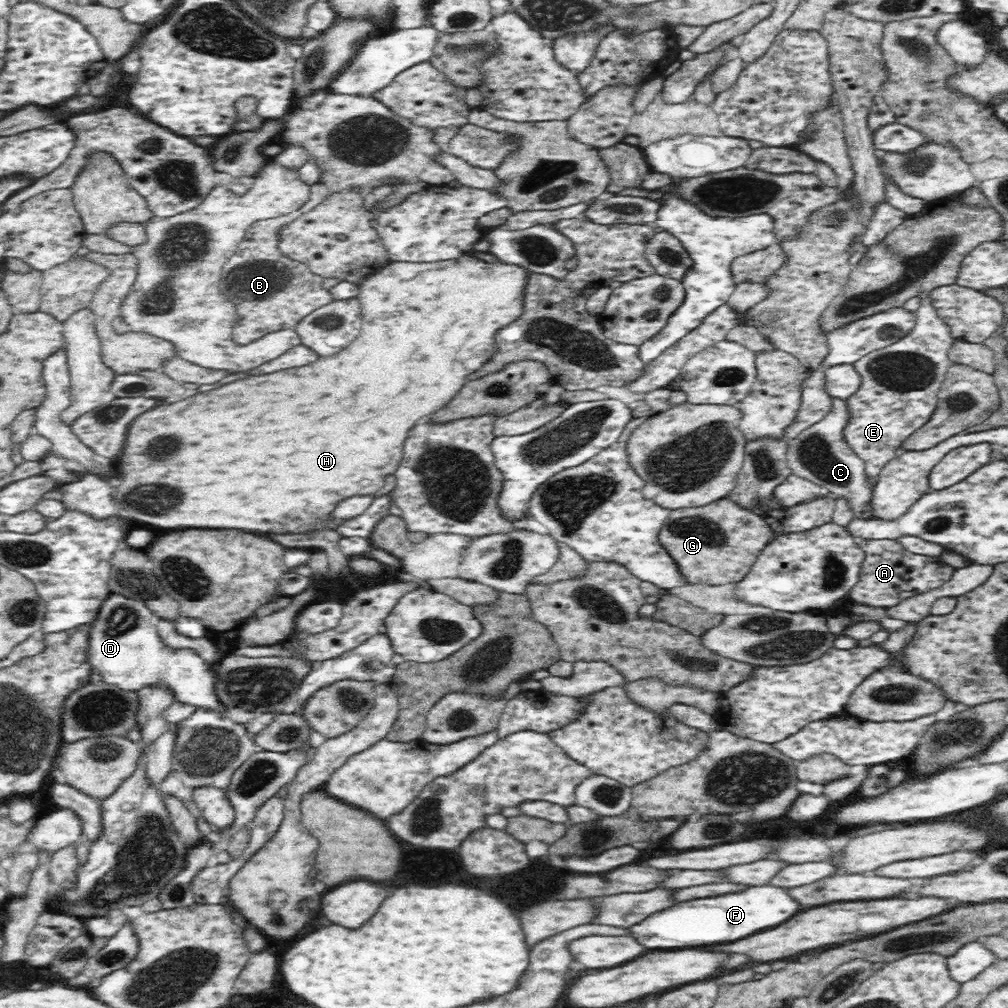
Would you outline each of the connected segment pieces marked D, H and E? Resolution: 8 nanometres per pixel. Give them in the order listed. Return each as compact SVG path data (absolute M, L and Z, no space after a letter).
M112 594L104 602L96 622L92 623L87 648L91 670L102 676L104 684L113 685L121 692L140 692L148 686L163 688L173 696L173 702L198 708L226 711L215 693L217 672L194 649L182 648L174 652L158 635L152 622L153 610L141 600Z
M462 256L452 262L394 262L384 266L377 273L364 279L357 285L357 299L362 309L362 330L360 338L352 346L348 346L348 352L340 352L332 358L318 358L316 362L302 366L302 368L290 368L274 374L264 376L250 376L244 380L230 382L226 386L220 386L208 394L196 394L190 396L178 404L166 404L150 410L148 414L142 414L136 418L128 428L126 446L123 447L121 456L114 463L114 467L120 476L120 486L112 489L112 502L120 508L129 518L140 518L142 524L150 524L164 530L188 530L188 528L210 528L210 530L244 530L244 532L300 532L300 526L308 526L308 522L316 522L320 514L328 514L332 506L336 506L338 500L344 500L352 494L372 494L380 492L386 484L386 476L396 470L402 456L402 444L406 440L408 430L418 422L418 418L432 414L436 408L440 408L452 394L456 394L456 388L466 382L466 374L470 374L474 368L488 358L488 346L492 346L492 336L500 326L506 326L508 322L516 320L521 315L523 307L523 290L528 271L511 264L496 264L496 262L482 262L474 256Z
M926 293L923 298L924 300L919 304L919 310L914 312L917 316L915 326L904 338L886 348L875 350L852 364L861 376L861 385L850 398L845 400L849 421L844 427L843 436L852 453L865 462L866 477L871 486L877 483L886 462L904 452L896 450L900 449L902 442L929 421L939 404L942 381L953 364L949 358L949 350L956 339L951 336L948 325L937 316L936 309L931 304L931 293Z

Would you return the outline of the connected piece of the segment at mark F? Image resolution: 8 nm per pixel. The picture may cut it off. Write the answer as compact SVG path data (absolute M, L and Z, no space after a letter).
M754 886L740 892L728 892L722 896L700 898L692 902L680 902L666 910L660 910L636 926L630 926L630 936L644 948L650 950L672 950L672 948L694 948L702 944L722 944L746 938L764 928L778 926L796 914L800 906L792 902L786 890L776 886Z

